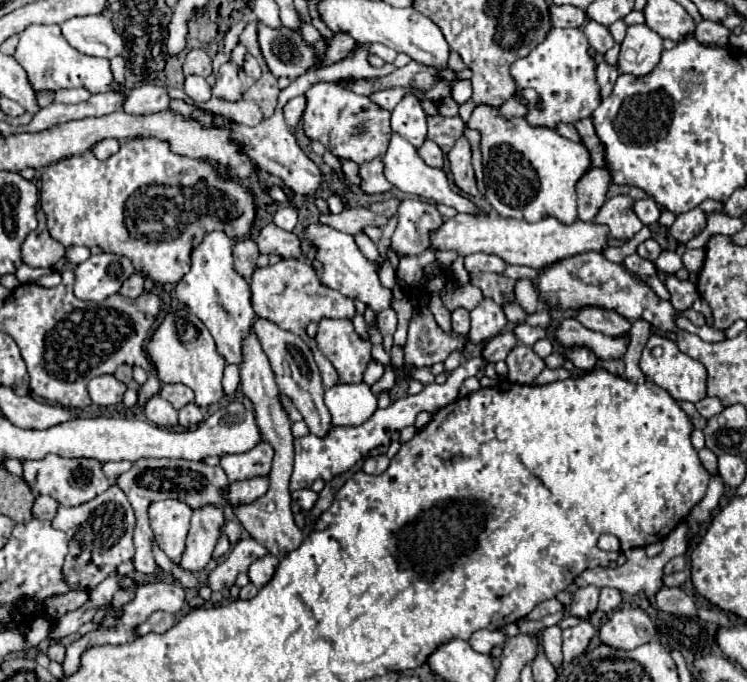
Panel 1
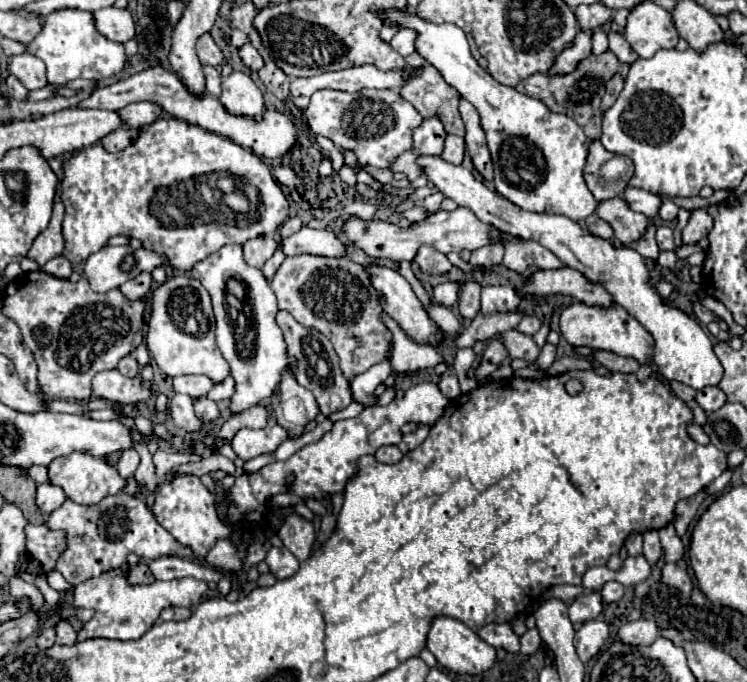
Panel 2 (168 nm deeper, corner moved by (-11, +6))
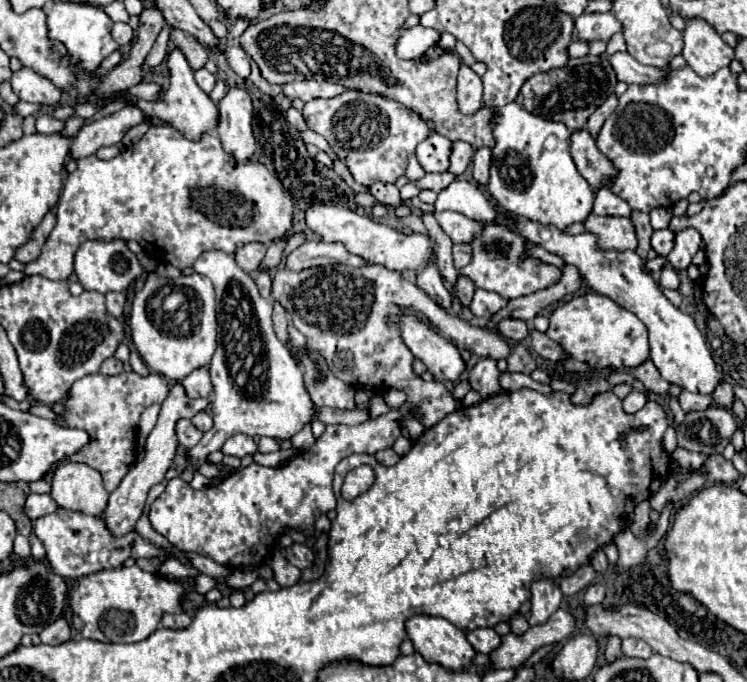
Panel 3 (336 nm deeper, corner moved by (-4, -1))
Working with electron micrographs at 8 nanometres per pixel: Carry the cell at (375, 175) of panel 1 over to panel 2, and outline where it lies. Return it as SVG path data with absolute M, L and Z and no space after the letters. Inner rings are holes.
M412 151L402 153L402 155L396 159L396 163L392 165L394 173L406 173L408 179L414 181L416 177L420 177L420 175L424 173L424 167L420 167L420 165L416 163L416 159L418 159L418 155L412 153Z

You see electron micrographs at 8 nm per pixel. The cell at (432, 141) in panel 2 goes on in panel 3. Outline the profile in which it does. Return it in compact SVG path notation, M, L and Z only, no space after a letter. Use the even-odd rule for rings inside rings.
M431 132L417 146L415 152L425 172L445 172L449 168L449 154L451 154L451 142L437 132Z

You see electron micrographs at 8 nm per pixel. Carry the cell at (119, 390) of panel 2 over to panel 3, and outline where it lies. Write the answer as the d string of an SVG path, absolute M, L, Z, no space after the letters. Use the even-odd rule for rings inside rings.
M123 372L119 376L83 376L69 390L69 398L65 402L65 424L71 428L81 428L95 438L81 452L65 460L85 462L91 468L95 468L97 472L101 472L107 492L113 492L123 480L123 476L129 472L129 468L133 468L135 464L135 436L141 412L155 402L163 402L167 394L167 378L159 374L149 374L145 378L137 376L135 372Z

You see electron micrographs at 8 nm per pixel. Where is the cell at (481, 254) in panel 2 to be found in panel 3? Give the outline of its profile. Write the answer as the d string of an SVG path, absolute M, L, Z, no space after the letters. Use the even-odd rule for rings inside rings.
M455 244L453 246L453 262L455 262L457 270L467 266L471 262L471 246L469 244Z

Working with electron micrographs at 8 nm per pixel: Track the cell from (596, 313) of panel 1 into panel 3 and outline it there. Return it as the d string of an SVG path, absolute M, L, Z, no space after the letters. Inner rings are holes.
M485 224L483 234L473 240L473 262L459 270L459 274L471 278L477 288L497 292L499 296L505 296L507 300L529 296L533 292L539 292L541 288L549 288L549 284L557 284L561 280L561 270L549 264L543 264L539 260L527 258L521 260L519 254L525 250L525 240L507 228L505 224Z

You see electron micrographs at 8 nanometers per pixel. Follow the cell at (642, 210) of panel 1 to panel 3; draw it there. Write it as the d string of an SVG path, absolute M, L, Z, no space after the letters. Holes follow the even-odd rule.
M601 188L595 196L595 206L593 206L593 214L601 214L601 216L631 216L631 206L619 198L617 194L613 194L607 188Z

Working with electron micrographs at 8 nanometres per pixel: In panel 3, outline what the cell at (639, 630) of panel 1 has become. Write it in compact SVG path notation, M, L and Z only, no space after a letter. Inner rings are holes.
M625 638L621 650L625 656L633 656L633 658L649 658L653 654L651 648L643 640L637 640L637 638Z

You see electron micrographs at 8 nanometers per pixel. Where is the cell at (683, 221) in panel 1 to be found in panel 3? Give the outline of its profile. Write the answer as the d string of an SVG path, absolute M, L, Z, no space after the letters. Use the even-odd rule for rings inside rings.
M685 228L675 234L675 246L667 260L675 270L685 270L701 246L701 234L695 228Z

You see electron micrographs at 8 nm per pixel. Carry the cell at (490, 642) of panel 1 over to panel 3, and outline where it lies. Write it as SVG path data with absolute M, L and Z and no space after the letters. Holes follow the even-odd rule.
M477 628L467 634L467 640L477 652L483 654L491 654L501 646L501 636L493 628Z

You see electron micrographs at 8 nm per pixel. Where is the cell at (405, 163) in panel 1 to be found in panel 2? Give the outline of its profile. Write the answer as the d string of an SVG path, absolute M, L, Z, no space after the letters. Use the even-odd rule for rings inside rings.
M422 155L418 157L418 163L426 169L424 175L428 177L428 181L432 181L448 199L452 199L460 207L468 207L480 221L490 223L500 231L538 241L542 247L550 249L556 257L560 257L566 267L572 267L584 273L590 281L600 283L618 305L622 305L632 317L636 317L652 333L656 341L652 363L658 367L664 379L686 383L692 389L704 389L708 385L720 383L724 369L714 353L714 341L704 333L704 329L694 317L668 305L658 295L656 287L650 283L650 271L646 267L646 261L638 251L626 245L614 247L612 239L602 239L598 235L592 235L586 227L564 215L528 213L518 205L514 205L512 201L490 191L462 165L452 165L440 157L422 157Z

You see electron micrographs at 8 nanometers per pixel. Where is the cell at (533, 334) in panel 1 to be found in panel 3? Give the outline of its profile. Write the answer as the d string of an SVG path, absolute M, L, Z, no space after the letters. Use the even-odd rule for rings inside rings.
M507 318L507 320L501 320L501 322L499 322L497 332L499 332L501 336L513 340L513 342L521 342L521 340L525 340L525 338L529 336L529 326L527 326L527 322L523 322L523 320Z

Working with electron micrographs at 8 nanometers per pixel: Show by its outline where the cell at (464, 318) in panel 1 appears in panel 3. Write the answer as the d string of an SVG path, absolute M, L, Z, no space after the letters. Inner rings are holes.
M459 276L457 278L457 296L465 308L471 304L473 292L475 292L475 284L467 276Z

